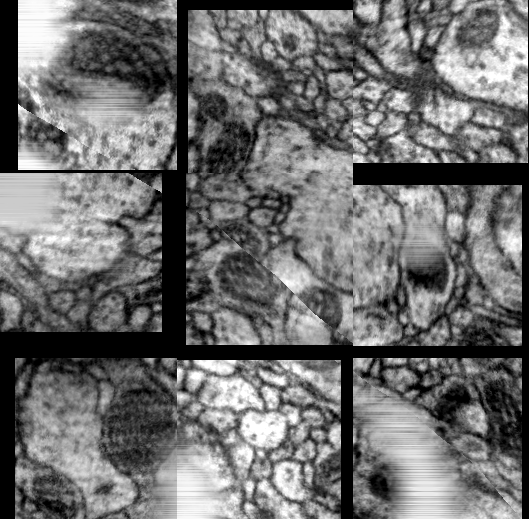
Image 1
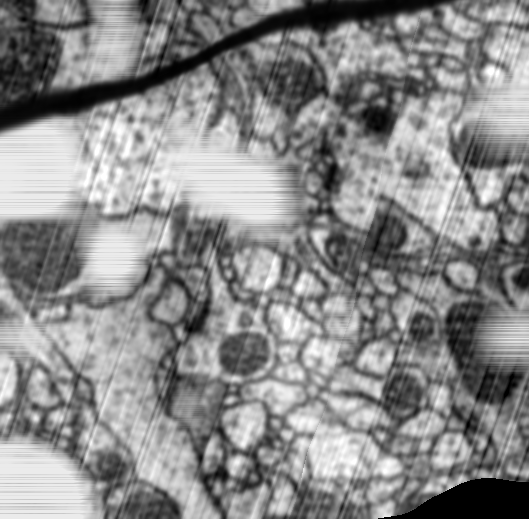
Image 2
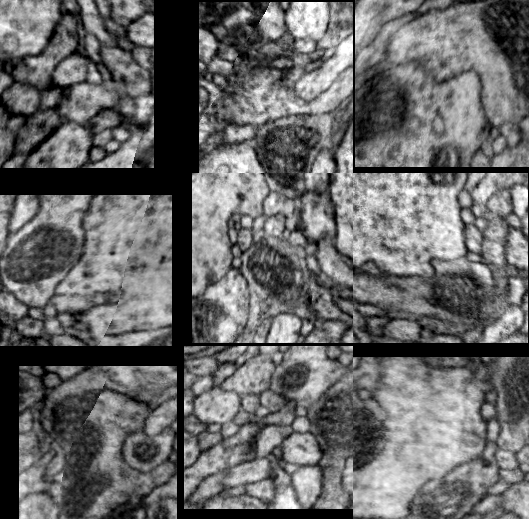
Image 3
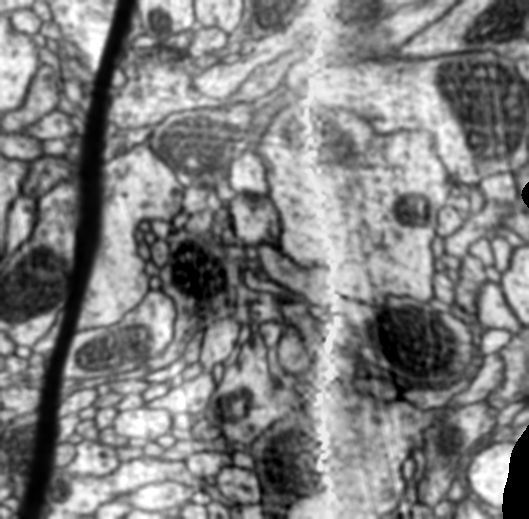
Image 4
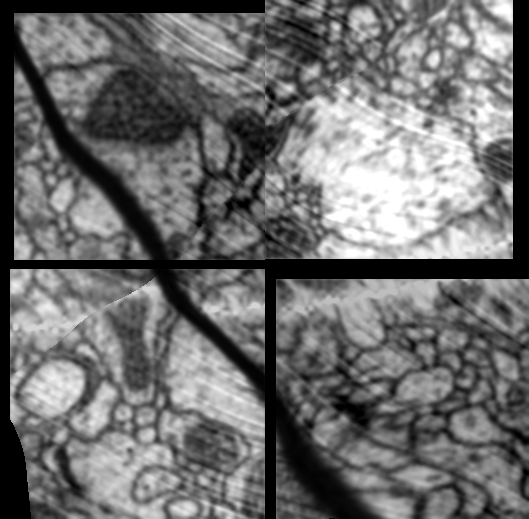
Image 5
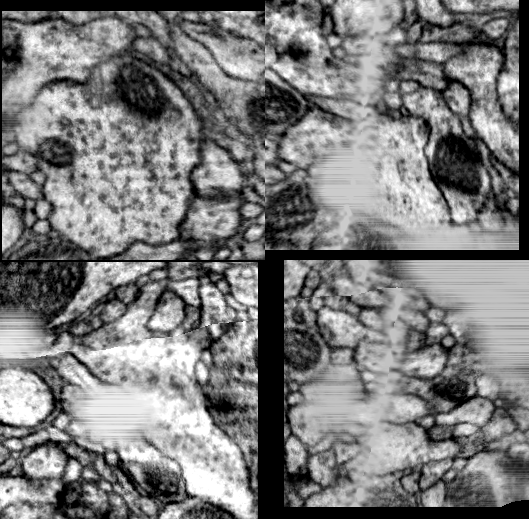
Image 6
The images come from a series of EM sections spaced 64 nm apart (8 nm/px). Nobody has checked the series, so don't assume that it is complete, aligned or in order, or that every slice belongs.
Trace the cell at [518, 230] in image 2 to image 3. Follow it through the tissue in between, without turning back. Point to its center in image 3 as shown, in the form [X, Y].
[29, 328]

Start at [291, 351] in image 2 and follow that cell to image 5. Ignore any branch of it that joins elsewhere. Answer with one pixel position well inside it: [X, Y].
[361, 396]

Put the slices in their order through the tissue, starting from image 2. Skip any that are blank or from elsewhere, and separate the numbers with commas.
2, 6, 4, 3, 5, 1

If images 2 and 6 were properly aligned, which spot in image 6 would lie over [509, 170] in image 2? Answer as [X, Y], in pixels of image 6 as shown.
[474, 185]

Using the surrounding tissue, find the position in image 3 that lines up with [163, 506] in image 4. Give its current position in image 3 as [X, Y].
[236, 485]

